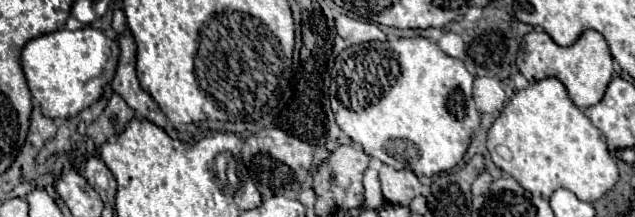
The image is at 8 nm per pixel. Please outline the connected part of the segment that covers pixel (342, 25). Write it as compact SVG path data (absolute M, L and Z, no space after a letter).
M338 16L336 18L336 32L350 44L360 44L360 42L372 42L372 40L386 40L384 32L368 22L358 22L348 16Z

